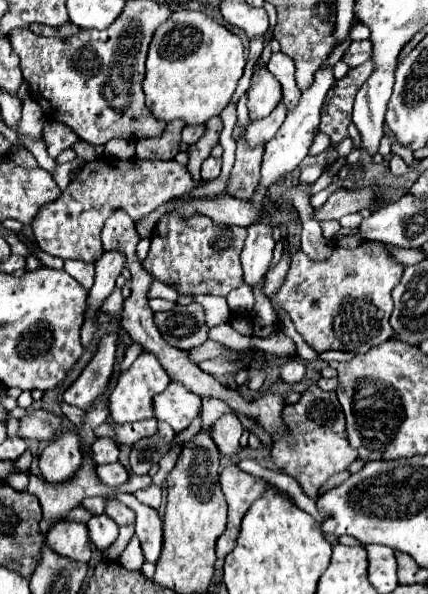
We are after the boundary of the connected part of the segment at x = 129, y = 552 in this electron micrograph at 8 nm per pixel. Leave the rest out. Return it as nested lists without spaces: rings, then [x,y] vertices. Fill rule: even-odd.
[[[131,539],[121,554],[121,557],[119,557],[119,563],[121,563],[125,569],[131,569],[131,571],[141,571],[143,563],[145,563],[145,557],[143,557],[139,540]]]

